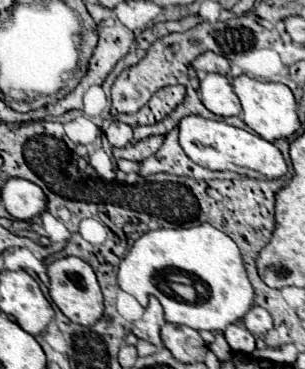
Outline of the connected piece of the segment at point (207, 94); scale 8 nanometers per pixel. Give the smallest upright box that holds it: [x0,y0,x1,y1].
[199,74,241,116]

